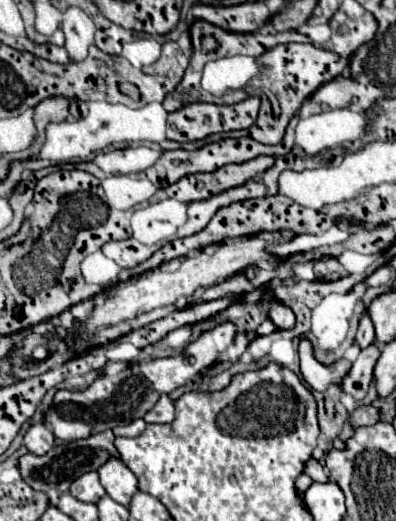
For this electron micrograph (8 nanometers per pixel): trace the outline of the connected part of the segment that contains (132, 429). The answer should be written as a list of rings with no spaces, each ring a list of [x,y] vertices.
[[[136,419],[132,421],[130,425],[124,425],[124,427],[116,427],[114,433],[120,435],[120,437],[136,437],[138,433],[142,433],[142,429],[146,427],[146,421],[144,419]]]

